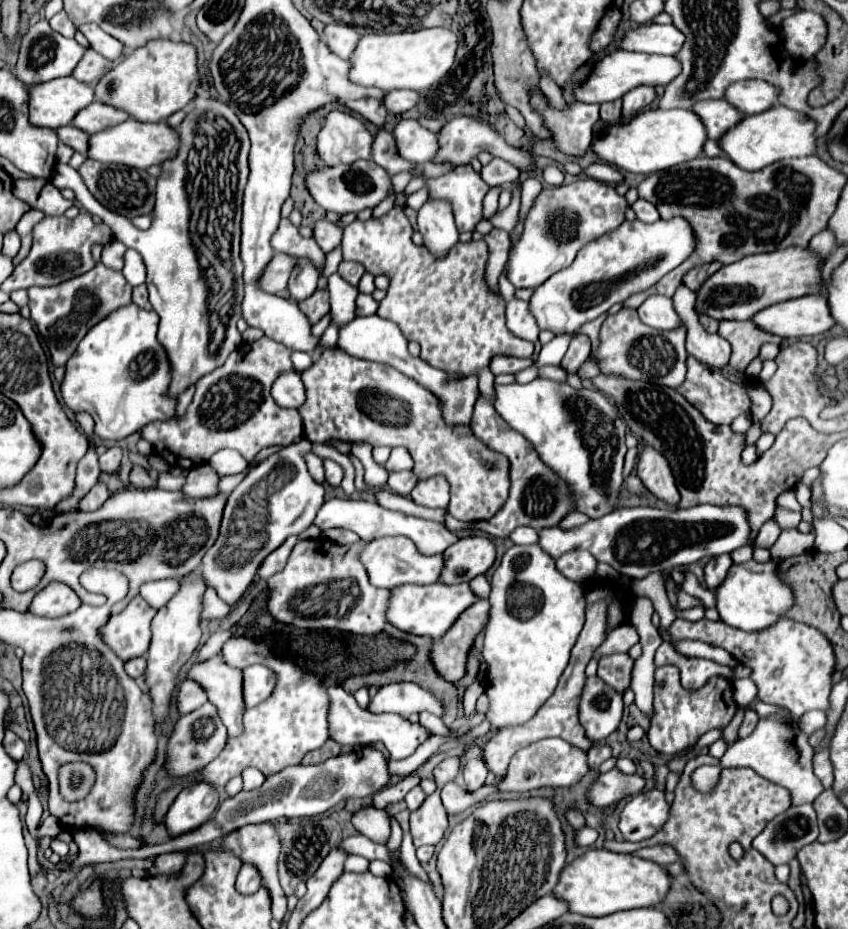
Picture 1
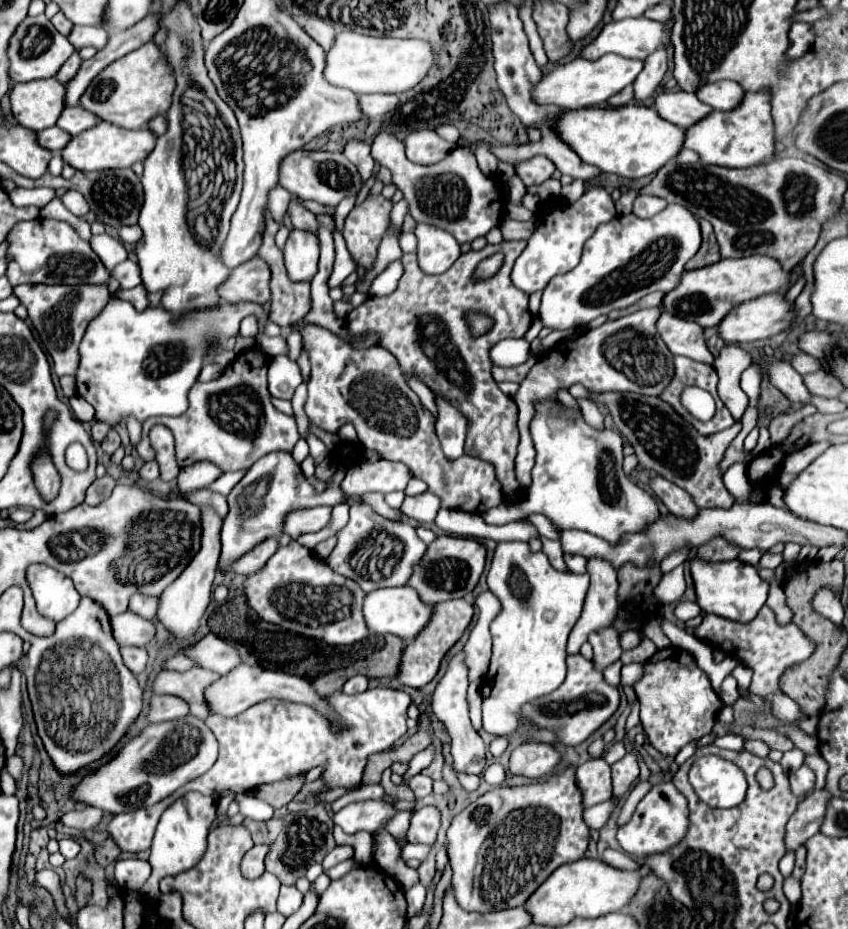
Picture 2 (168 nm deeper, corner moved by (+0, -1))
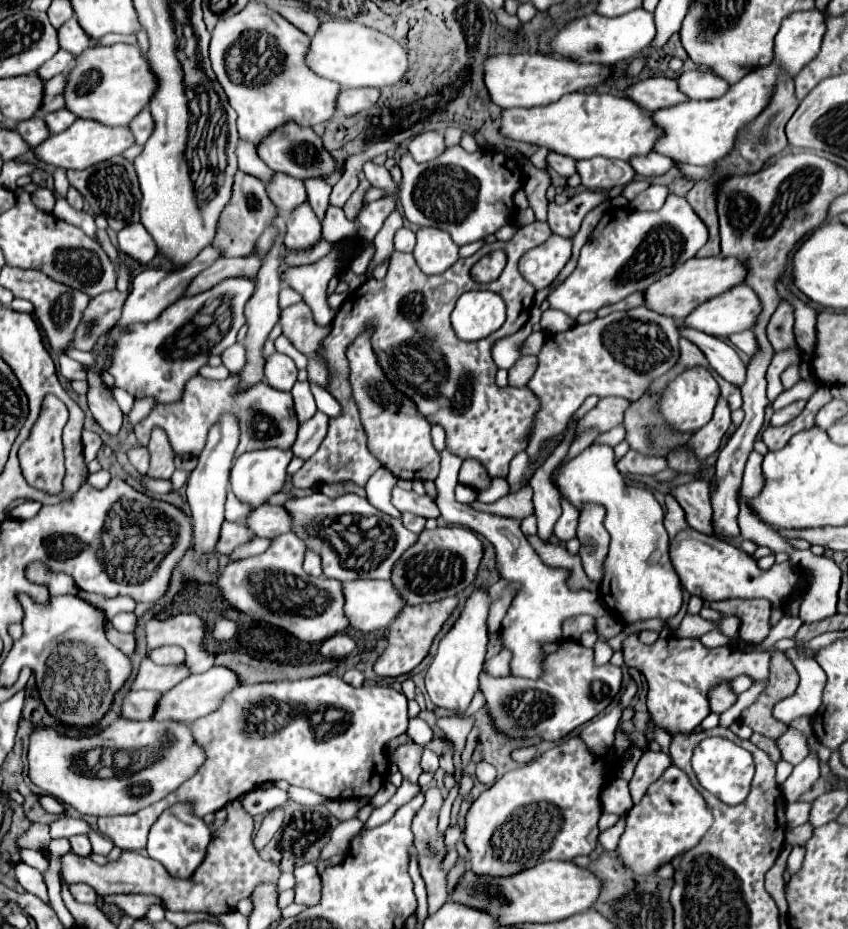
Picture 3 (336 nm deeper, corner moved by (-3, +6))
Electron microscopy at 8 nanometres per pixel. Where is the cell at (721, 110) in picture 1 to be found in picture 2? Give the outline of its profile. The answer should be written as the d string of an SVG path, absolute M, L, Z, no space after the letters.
M686 91L658 93L654 97L654 109L662 119L678 127L690 127L712 111L710 107L706 107L706 103L698 103L698 97L694 93Z

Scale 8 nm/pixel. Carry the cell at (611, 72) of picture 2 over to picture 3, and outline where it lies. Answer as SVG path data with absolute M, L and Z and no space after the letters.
M497 54L485 62L485 86L491 100L501 108L533 108L557 102L561 96L595 88L605 82L613 66L581 64L575 60L543 56L543 54Z

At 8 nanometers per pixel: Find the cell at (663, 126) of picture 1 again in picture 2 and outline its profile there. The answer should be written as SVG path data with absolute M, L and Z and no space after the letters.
M644 105L566 109L552 119L552 127L558 139L564 141L584 163L628 179L656 173L664 163L678 155L684 139L680 127L666 123L666 119L656 115L652 107Z

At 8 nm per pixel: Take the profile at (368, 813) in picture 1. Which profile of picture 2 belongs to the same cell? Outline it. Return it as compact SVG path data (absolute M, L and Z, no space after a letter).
M378 829L376 833L376 861L378 865L402 887L402 889L410 889L412 885L418 883L418 873L416 869L408 867L402 859L400 859L400 849L396 845L396 841L390 837L388 831Z

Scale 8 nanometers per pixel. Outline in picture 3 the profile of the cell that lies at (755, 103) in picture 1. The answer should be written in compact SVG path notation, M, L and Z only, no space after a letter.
M699 70L681 74L679 86L681 86L681 92L685 92L691 100L721 98L729 90L729 84L725 84L725 80L721 80L721 76L717 76L713 72L699 72Z

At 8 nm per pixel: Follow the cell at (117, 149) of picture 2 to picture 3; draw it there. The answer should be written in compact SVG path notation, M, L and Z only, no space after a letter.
M77 120L71 128L63 130L61 134L49 136L43 144L39 144L35 148L35 154L39 160L53 164L53 166L61 166L61 168L75 168L75 170L83 170L89 168L101 160L109 160L113 156L123 154L127 148L135 146L135 138L131 134L129 128L123 126L105 126L105 124L97 124L97 120Z

